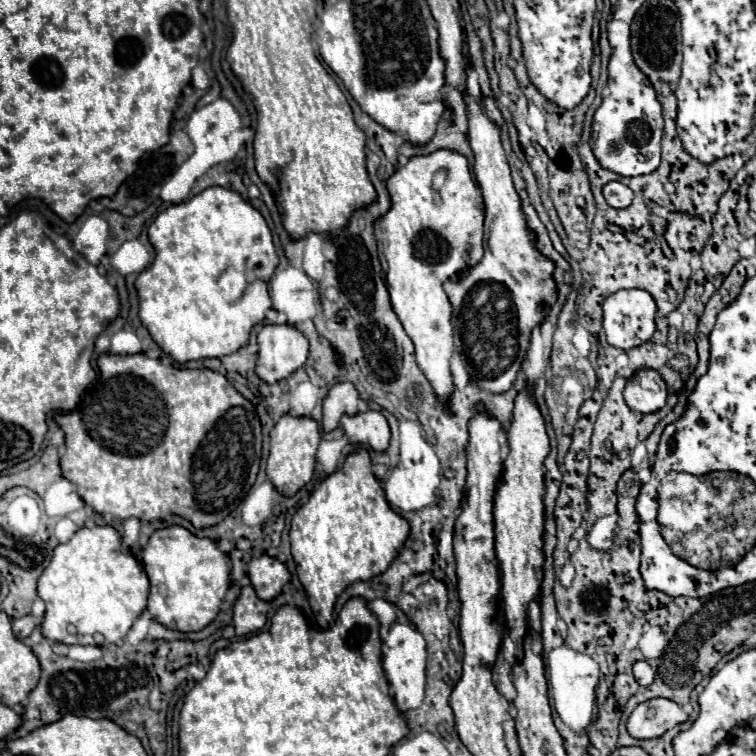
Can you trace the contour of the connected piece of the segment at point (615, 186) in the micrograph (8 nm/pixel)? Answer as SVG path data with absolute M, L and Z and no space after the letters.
M608 182L604 186L604 198L612 208L628 208L632 202L632 190L622 182Z

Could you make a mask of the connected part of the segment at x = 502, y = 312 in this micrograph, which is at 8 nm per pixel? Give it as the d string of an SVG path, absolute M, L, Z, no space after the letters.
M468 92L464 94L464 104L466 104L466 116L470 124L468 140L474 152L474 176L476 176L476 182L480 186L480 192L486 204L484 248L490 254L484 254L478 264L474 264L472 268L466 268L456 278L446 280L444 290L454 308L452 324L454 324L454 334L456 334L456 350L462 356L462 364L466 372L470 374L472 382L480 390L502 394L514 386L514 380L520 372L522 360L530 346L530 336L534 328L546 320L552 304L556 302L556 280L554 280L556 264L536 248L536 234L534 230L528 228L522 206L520 206L520 196L514 190L514 184L510 178L510 166L506 162L504 148L500 144L498 126L488 120L484 108L476 106L476 100Z

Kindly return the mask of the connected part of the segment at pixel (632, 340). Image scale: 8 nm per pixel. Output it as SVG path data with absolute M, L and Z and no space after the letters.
M618 290L610 294L604 302L604 332L606 332L608 344L622 348L622 350L630 350L634 346L648 342L656 330L654 318L656 318L656 304L648 292Z

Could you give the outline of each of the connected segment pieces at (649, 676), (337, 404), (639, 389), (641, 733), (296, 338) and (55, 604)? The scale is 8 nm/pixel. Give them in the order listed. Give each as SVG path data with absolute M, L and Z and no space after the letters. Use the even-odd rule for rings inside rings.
M636 662L634 664L634 678L640 686L650 686L654 680L654 670L648 666L648 662Z
M350 382L334 384L324 398L324 414L322 414L324 432L336 430L342 414L350 414L350 416L358 414L358 400L360 394Z
M638 370L626 384L624 400L640 414L650 414L666 406L666 382L656 370Z
M652 698L634 708L626 726L628 734L638 740L658 738L666 730L688 720L688 714L668 698Z
M264 326L258 332L258 360L254 372L266 384L288 378L292 372L304 366L308 358L308 340L296 328Z
M112 526L80 528L68 542L54 548L54 556L38 578L38 596L46 604L46 614L42 620L42 634L52 642L62 644L94 644L92 634L100 632L106 644L120 642L134 620L146 610L150 584L142 564L128 552L122 550L122 538ZM68 626L76 628L76 634L68 632Z

